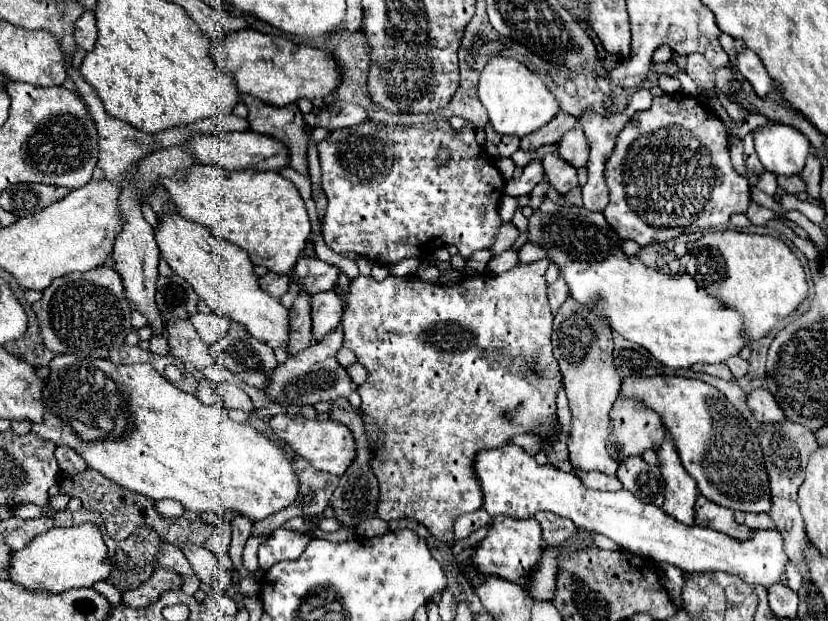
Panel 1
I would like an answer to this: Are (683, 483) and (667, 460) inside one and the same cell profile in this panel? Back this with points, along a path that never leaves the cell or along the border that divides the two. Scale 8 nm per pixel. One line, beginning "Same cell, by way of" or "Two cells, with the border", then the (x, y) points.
Same cell, by way of (683, 482)

